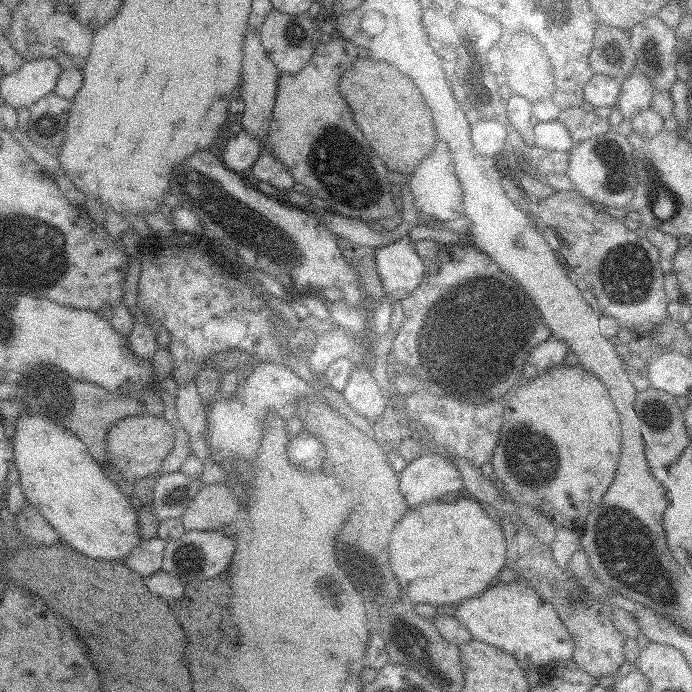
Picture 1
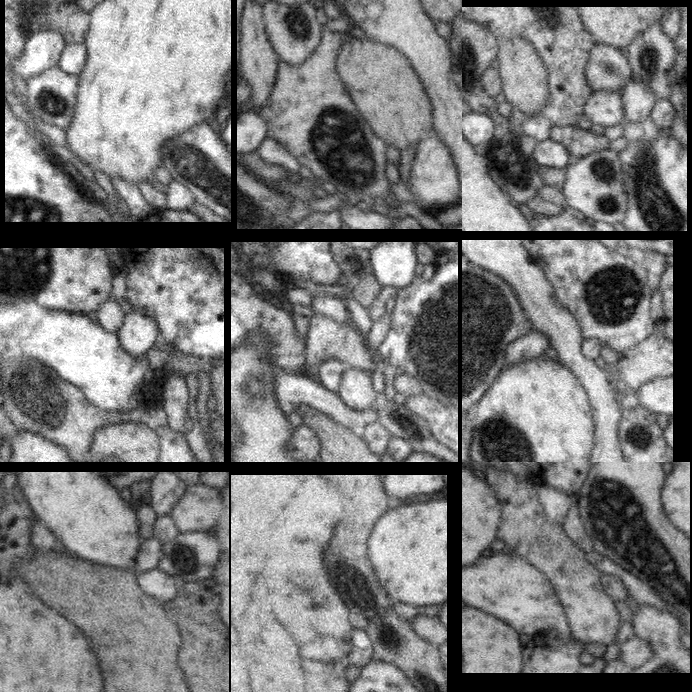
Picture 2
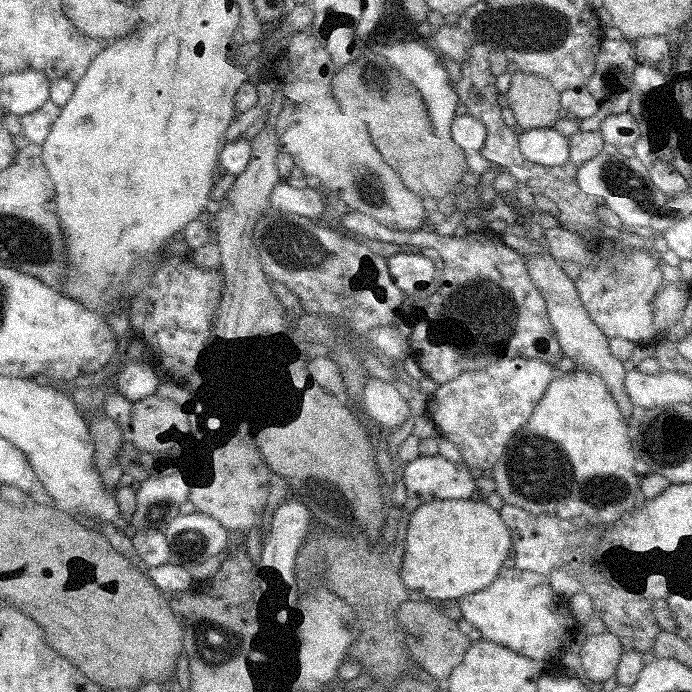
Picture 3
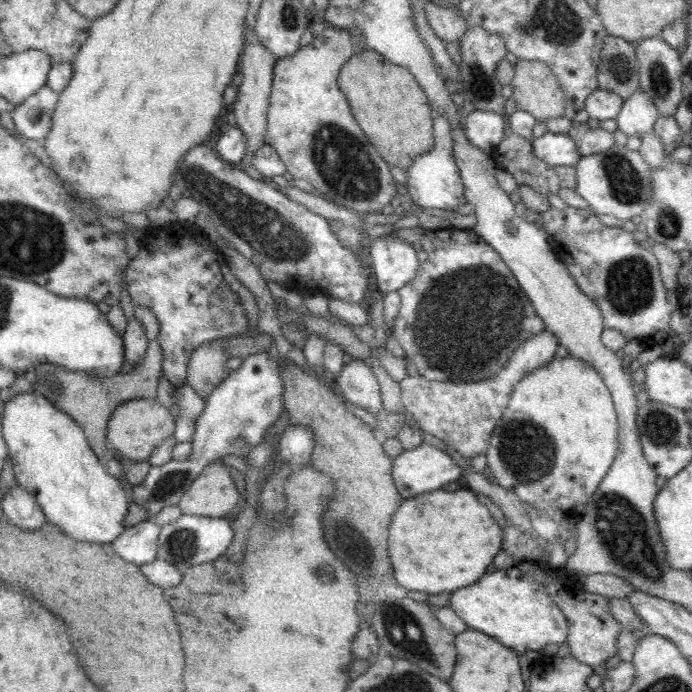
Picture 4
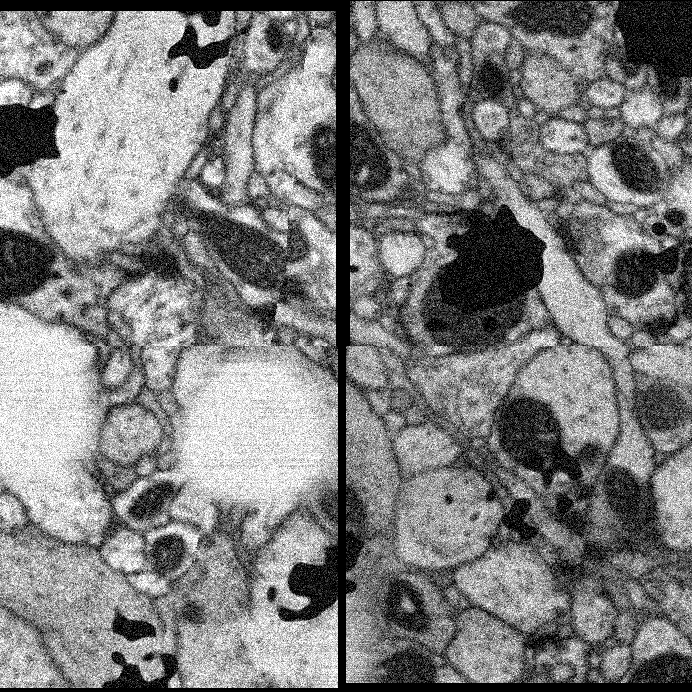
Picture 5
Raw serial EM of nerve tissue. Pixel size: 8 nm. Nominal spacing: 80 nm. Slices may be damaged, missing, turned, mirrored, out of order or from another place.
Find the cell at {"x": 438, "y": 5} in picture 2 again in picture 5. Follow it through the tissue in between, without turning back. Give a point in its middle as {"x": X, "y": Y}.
{"x": 459, "y": 17}

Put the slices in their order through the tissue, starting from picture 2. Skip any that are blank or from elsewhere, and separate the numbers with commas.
2, 1, 4, 5, 3

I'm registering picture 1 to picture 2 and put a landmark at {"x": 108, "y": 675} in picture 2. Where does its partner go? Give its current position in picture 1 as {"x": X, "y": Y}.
{"x": 115, "y": 677}

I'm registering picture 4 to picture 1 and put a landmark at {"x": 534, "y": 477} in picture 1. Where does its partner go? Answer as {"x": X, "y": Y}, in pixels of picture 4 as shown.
{"x": 529, "y": 465}

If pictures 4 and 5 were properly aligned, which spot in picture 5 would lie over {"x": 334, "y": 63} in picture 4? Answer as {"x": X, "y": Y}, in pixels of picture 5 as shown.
{"x": 327, "y": 59}

